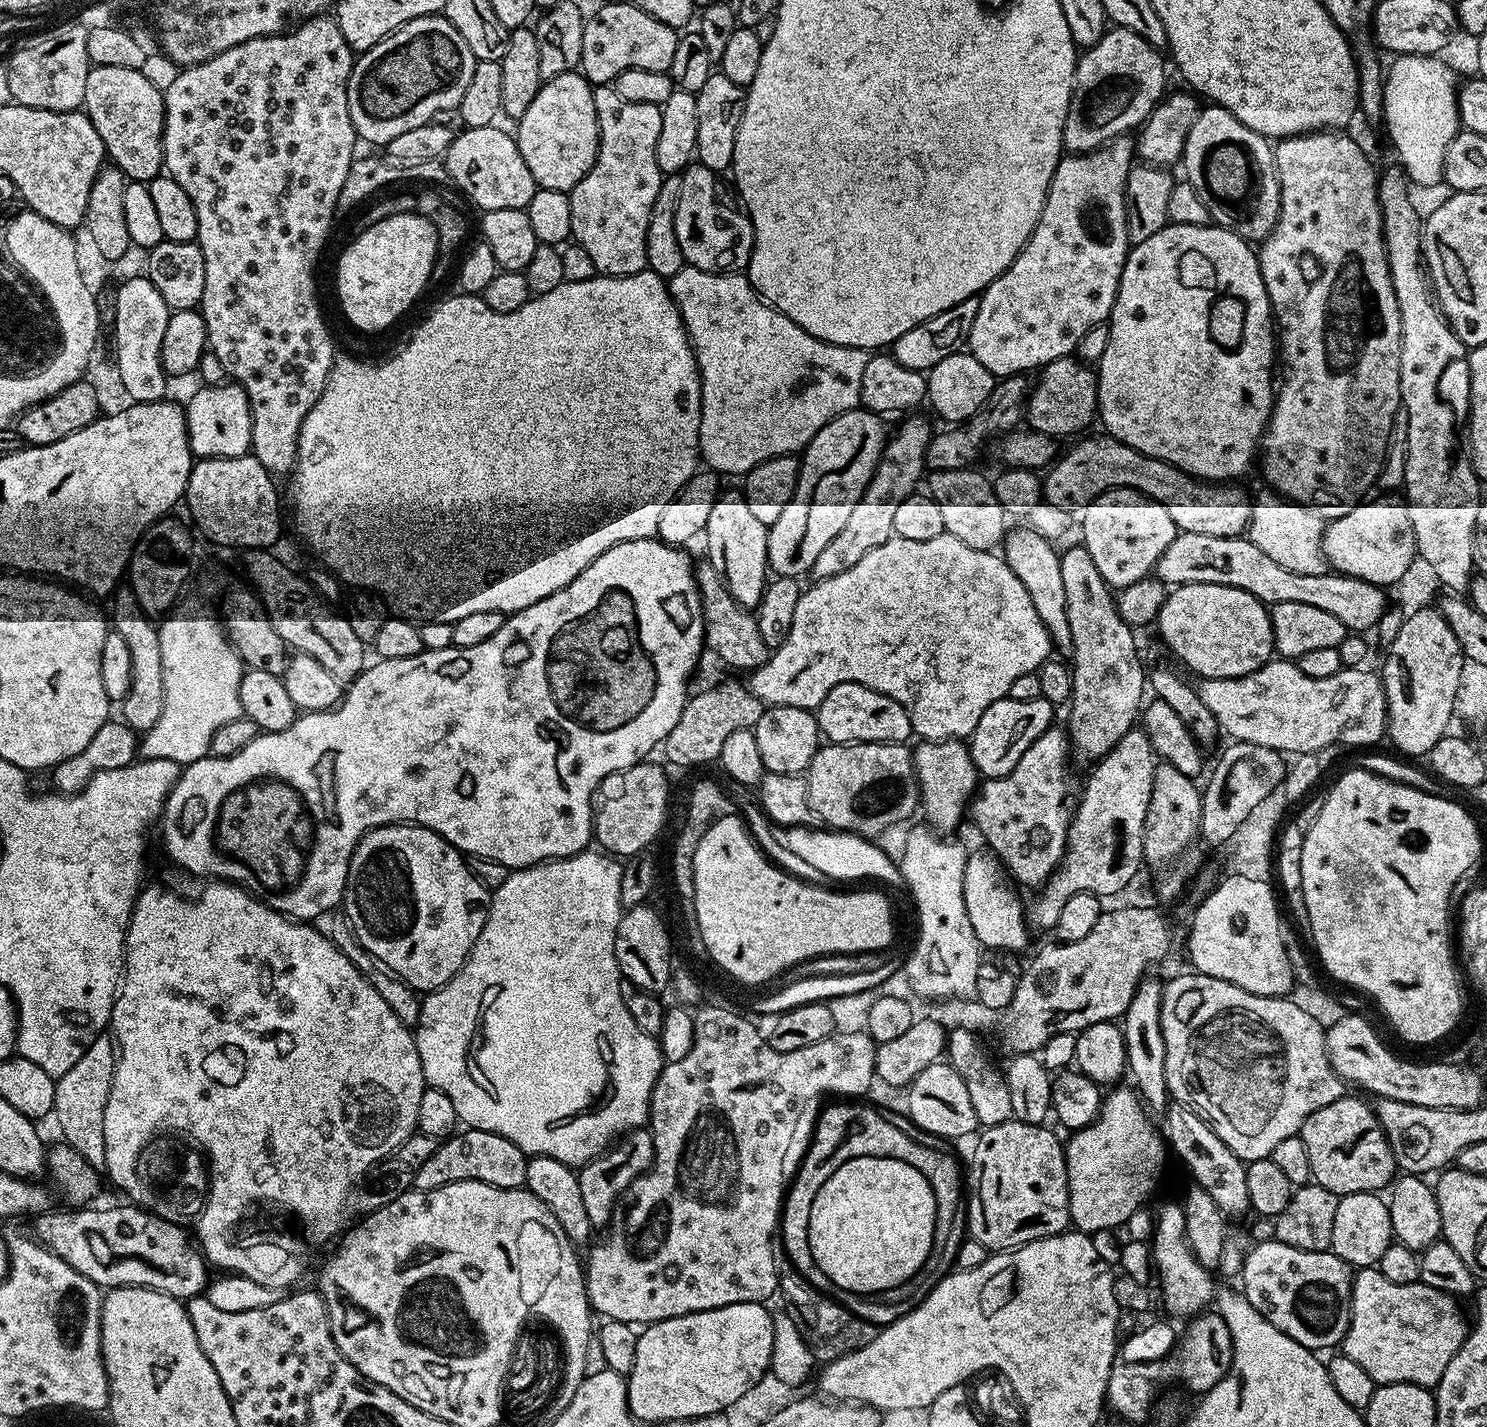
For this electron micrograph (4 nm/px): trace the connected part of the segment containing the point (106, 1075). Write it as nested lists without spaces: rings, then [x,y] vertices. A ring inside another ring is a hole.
[[[101,1034],[62,1077],[56,1080],[53,1117],[62,1130],[65,1143],[78,1150],[95,1169],[105,1162],[105,1106],[112,1089],[118,1054],[113,1039]]]

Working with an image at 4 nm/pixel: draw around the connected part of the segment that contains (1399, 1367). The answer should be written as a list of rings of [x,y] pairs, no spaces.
[[[1376,1266],[1359,1269],[1352,1278],[1352,1309],[1343,1355],[1354,1358],[1377,1386],[1417,1384],[1435,1389],[1470,1331],[1460,1304],[1457,1297],[1434,1290],[1434,1286],[1419,1282],[1396,1285]]]

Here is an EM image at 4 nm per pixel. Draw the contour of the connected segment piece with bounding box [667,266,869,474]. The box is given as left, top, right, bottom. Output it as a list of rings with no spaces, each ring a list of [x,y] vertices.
[[[691,266],[678,270],[667,281],[668,293],[676,303],[680,317],[684,319],[684,328],[688,331],[688,338],[692,341],[692,351],[696,353],[696,366],[700,370],[700,454],[705,464],[717,474],[723,472],[740,472],[747,474],[775,456],[786,456],[799,453],[807,448],[808,443],[826,426],[835,416],[848,412],[852,408],[861,407],[860,390],[862,388],[862,370],[866,366],[869,353],[862,348],[843,348],[837,344],[828,344],[824,340],[814,338],[802,326],[798,326],[786,314],[767,304],[766,301],[752,289],[752,283],[744,274],[725,274],[722,272],[707,272]]]

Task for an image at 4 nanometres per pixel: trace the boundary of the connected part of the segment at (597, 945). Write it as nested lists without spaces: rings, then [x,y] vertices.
[[[585,850],[577,852],[575,856],[564,856],[561,860],[533,864],[530,868],[521,868],[508,874],[501,882],[496,897],[493,900],[491,897],[484,929],[478,934],[463,966],[457,970],[454,978],[450,978],[450,982],[421,999],[420,1017],[414,1025],[416,1049],[422,1062],[425,1085],[442,1090],[442,1094],[450,1098],[450,1106],[454,1106],[456,1119],[461,1125],[502,1134],[502,1138],[510,1138],[510,1142],[527,1152],[529,1157],[558,1158],[558,1162],[573,1166],[589,1164],[617,1138],[649,1123],[648,1107],[652,1104],[652,1091],[662,1067],[657,1037],[642,1031],[638,1022],[630,1018],[630,1010],[626,1010],[622,1002],[622,977],[614,950],[616,931],[622,915],[622,864],[619,859],[603,851],[592,851]]]

